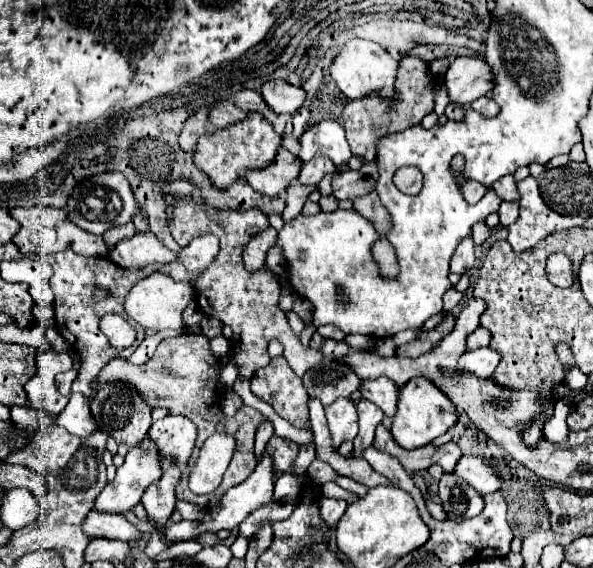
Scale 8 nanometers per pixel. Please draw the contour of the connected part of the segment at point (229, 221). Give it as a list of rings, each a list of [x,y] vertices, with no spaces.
[[[173,181],[171,185],[163,187],[163,193],[173,197],[173,205],[169,213],[169,229],[173,239],[179,245],[189,245],[191,239],[195,239],[197,235],[207,235],[207,233],[217,235],[221,241],[219,257],[207,269],[207,273],[203,273],[203,277],[199,277],[199,281],[195,283],[197,305],[207,317],[217,317],[223,325],[229,325],[233,329],[231,343],[235,349],[235,361],[241,365],[243,377],[251,377],[257,369],[265,367],[271,361],[267,353],[267,345],[273,339],[277,339],[285,347],[283,355],[299,377],[303,377],[307,369],[321,363],[322,353],[305,349],[299,343],[299,337],[291,331],[285,313],[277,307],[277,299],[281,291],[277,275],[267,267],[261,267],[257,273],[249,273],[243,265],[243,249],[251,241],[251,237],[269,229],[267,215],[261,213],[259,209],[249,209],[249,211],[207,209],[201,201],[199,191],[187,181]]]

